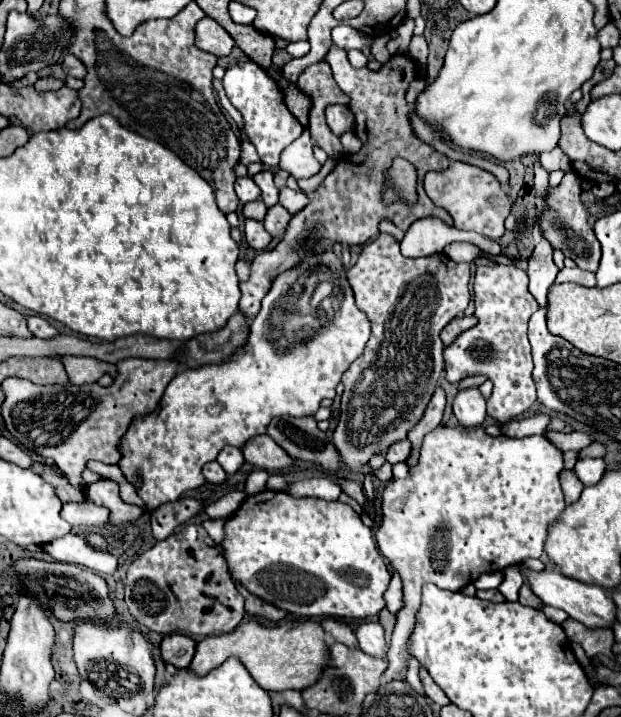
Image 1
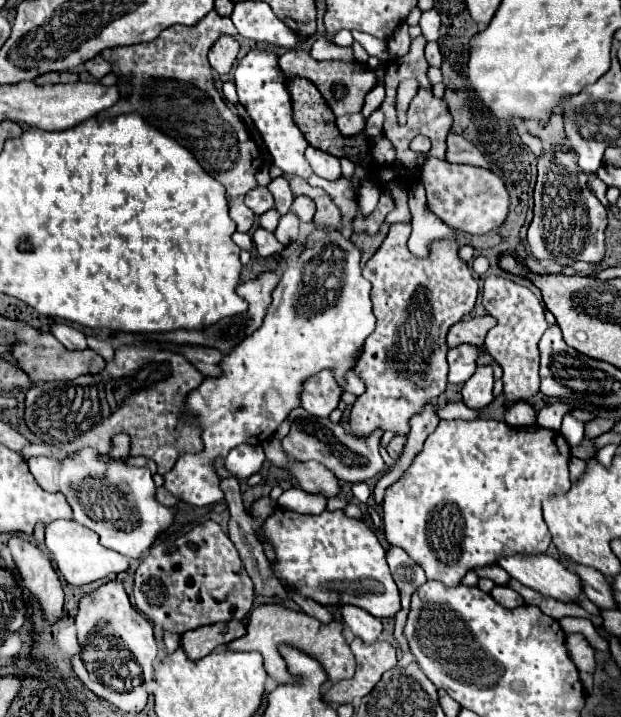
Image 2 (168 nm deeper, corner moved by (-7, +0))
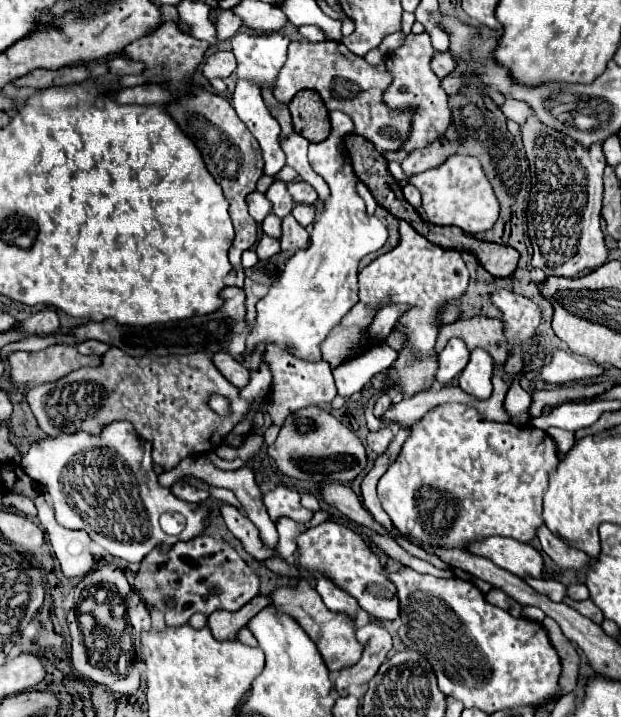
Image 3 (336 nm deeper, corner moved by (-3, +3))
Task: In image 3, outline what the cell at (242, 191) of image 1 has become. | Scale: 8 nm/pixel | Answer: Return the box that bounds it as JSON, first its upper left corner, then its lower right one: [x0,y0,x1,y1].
[247,192,271,222]

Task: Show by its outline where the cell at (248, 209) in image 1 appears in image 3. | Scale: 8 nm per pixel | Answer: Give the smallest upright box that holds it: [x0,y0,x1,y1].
[261,214,281,238]

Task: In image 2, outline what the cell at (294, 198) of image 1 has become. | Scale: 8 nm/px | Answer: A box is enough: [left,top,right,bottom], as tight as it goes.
[291,195,315,223]

